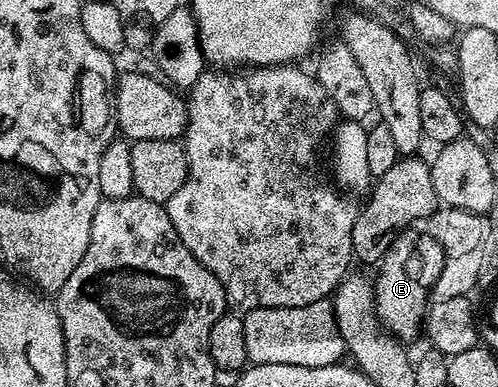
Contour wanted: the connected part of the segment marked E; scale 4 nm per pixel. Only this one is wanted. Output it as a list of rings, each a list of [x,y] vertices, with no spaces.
[[[425,236],[424,253],[416,253],[412,245],[407,245],[404,239],[397,240],[395,245],[388,248],[388,254],[379,262],[380,274],[375,274],[376,286],[376,315],[384,328],[393,337],[411,343],[422,333],[424,314],[430,304],[430,290],[436,284],[436,276],[444,262],[444,253],[433,237]]]

